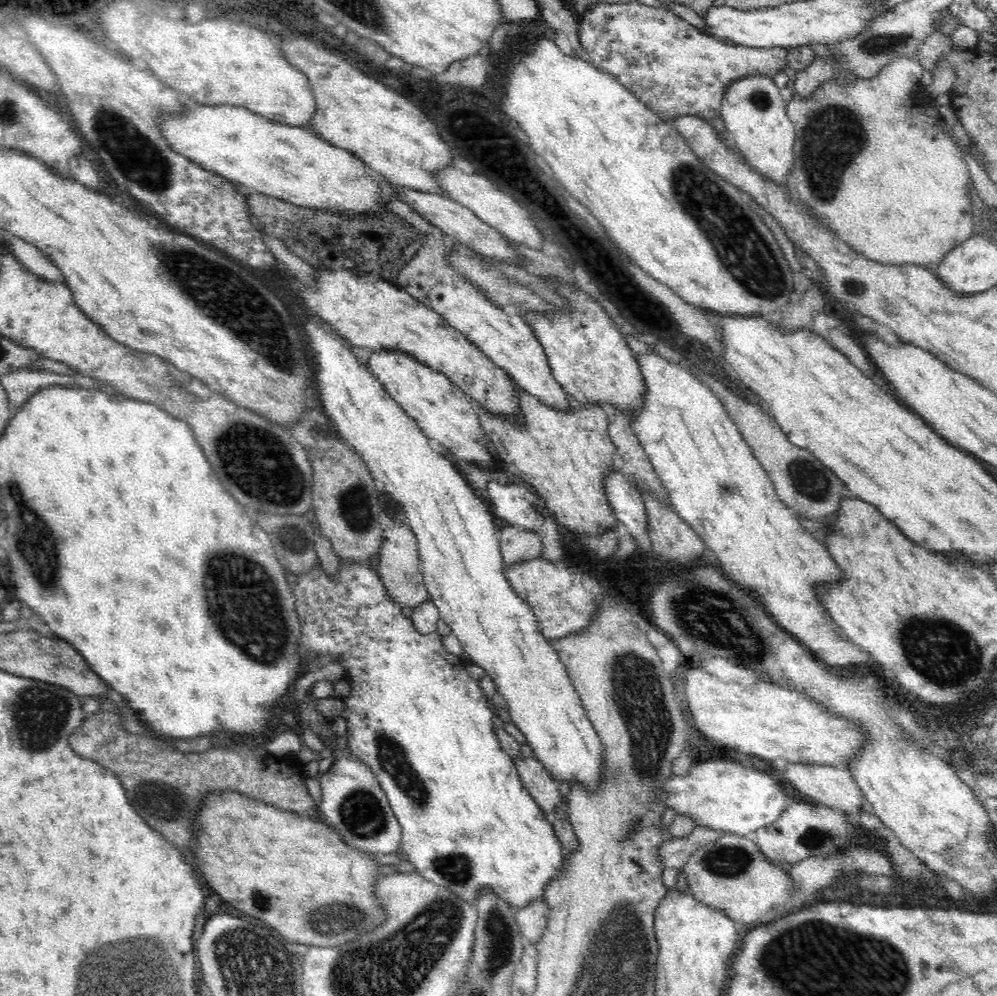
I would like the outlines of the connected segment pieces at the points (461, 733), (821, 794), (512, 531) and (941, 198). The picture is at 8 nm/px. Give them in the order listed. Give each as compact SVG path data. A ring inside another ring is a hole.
M339 560L339 562L340 568L334 578L327 575L321 564L316 564L312 572L306 572L300 576L286 572L287 584L295 596L295 608L301 624L299 648L310 656L319 657L330 654L336 658L335 662L345 668L342 680L350 683L350 691L348 696L341 698L345 706L341 716L347 722L345 734L349 737L347 746L358 760L370 767L370 770L377 776L382 790L387 794L391 809L401 826L401 845L397 853L414 864L416 871L426 880L447 888L458 898L470 904L476 904L479 890L484 887L492 887L492 891L496 891L500 897L506 899L506 903L518 909L522 909L534 899L544 897L545 886L561 871L565 854L562 852L562 845L556 836L553 824L545 819L544 810L539 807L520 780L514 759L500 746L500 741L494 733L492 721L494 712L488 707L488 695L480 688L479 682L471 679L466 673L464 660L450 654L444 648L442 635L437 631L425 635L418 632L411 618L406 618L402 614L402 608L388 595L388 591L379 578L376 561L364 560L364 562L352 562L352 564L345 560Z
M788 763L782 774L783 778L790 782L791 786L802 795L812 798L816 803L838 808L844 811L846 815L852 813L859 815L861 808L868 807L865 795L847 768L841 769L821 764Z
M510 525L500 532L500 549L506 572L516 562L526 562L526 560L541 557L543 552L542 537L538 535L537 531Z
M896 58L886 64L878 76L874 78L856 80L854 84L839 84L837 80L830 79L820 84L808 100L801 100L801 96L794 93L790 104L787 104L787 115L791 118L796 131L796 144L794 144L794 164L791 168L788 181L798 190L800 199L811 210L812 215L818 219L820 225L834 229L838 239L850 245L854 252L860 252L864 257L884 264L916 264L936 272L944 255L951 248L965 241L974 232L972 224L971 196L968 194L968 183L971 181L968 166L964 160L963 151L954 140L943 131L944 122L940 117L926 114L924 108L933 102L922 85L922 75L925 69L919 59Z

